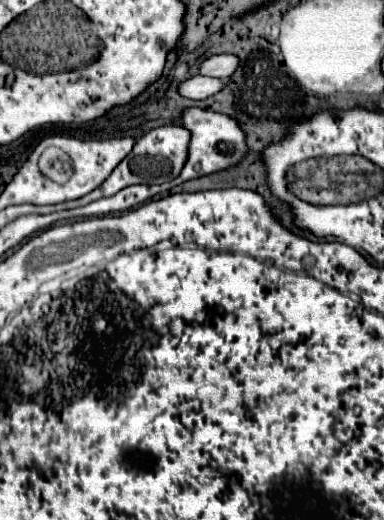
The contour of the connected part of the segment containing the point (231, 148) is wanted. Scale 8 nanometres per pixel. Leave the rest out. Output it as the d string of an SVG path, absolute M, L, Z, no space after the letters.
M190 108L184 112L180 124L184 124L192 132L188 160L186 160L182 174L176 180L164 184L162 192L170 190L186 180L192 180L192 178L200 178L200 176L208 176L214 172L234 168L248 156L248 144L246 144L244 130L240 128L240 124L236 124L236 120L232 120L232 116L224 116L220 112L210 112L210 110L200 110L200 108Z

